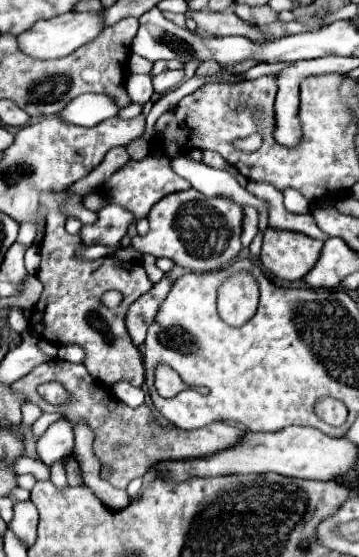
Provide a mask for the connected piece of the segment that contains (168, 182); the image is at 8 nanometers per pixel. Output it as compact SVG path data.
M148 155L140 161L134 161L130 159L124 167L120 167L104 185L98 187L98 193L110 197L112 203L128 209L132 215L134 215L134 223L128 227L128 235L134 237L136 235L136 223L144 217L148 217L150 209L162 199L166 197L166 193L176 193L176 191L184 191L184 189L190 189L192 185L182 179L180 175L176 175L170 167L170 159L166 155L158 157L158 155Z

